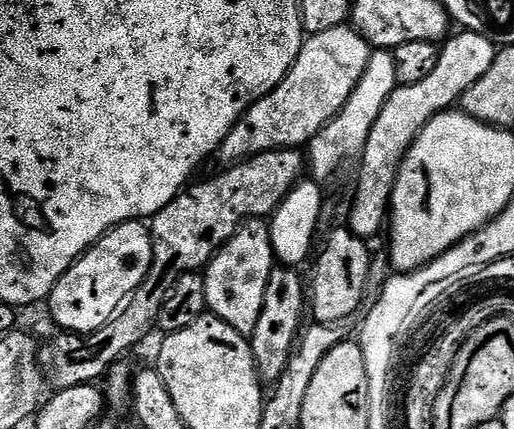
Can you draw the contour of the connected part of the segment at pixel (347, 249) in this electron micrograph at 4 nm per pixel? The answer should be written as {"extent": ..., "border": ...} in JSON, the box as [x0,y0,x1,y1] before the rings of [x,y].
{"extent":[308,228,372,322],"border":[[[348,228],[334,230],[326,242],[326,251],[314,266],[314,279],[308,282],[308,306],[314,309],[314,322],[346,322],[350,320],[362,297],[368,294],[372,251]]]}

